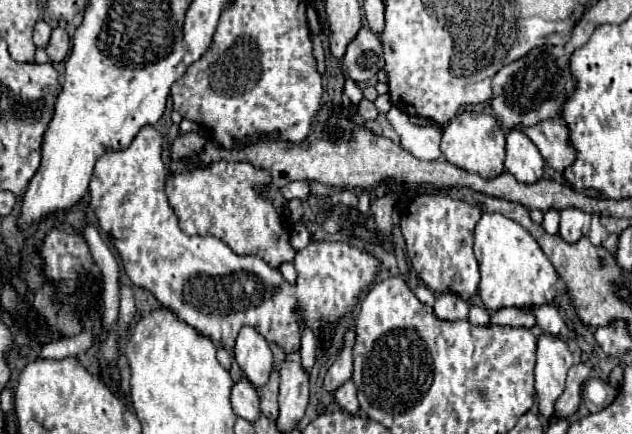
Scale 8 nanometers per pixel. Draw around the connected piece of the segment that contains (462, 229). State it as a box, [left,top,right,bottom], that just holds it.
[401,194,481,302]

